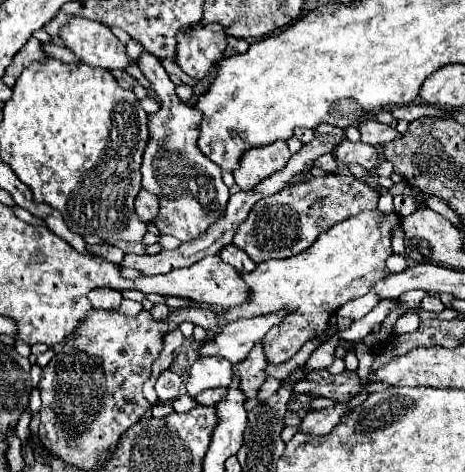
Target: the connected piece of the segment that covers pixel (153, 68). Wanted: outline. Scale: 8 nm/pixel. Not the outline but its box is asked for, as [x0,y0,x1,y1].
[138,51,230,243]

